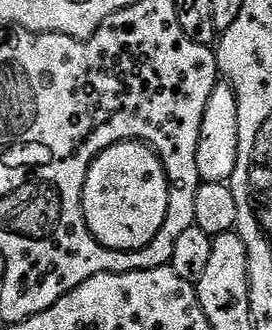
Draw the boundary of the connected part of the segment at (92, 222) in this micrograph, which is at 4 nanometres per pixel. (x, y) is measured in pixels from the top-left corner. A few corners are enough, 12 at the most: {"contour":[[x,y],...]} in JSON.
{"contour":[[117,142],[85,178],[82,211],[109,250],[151,243],[170,186],[143,142]]}

